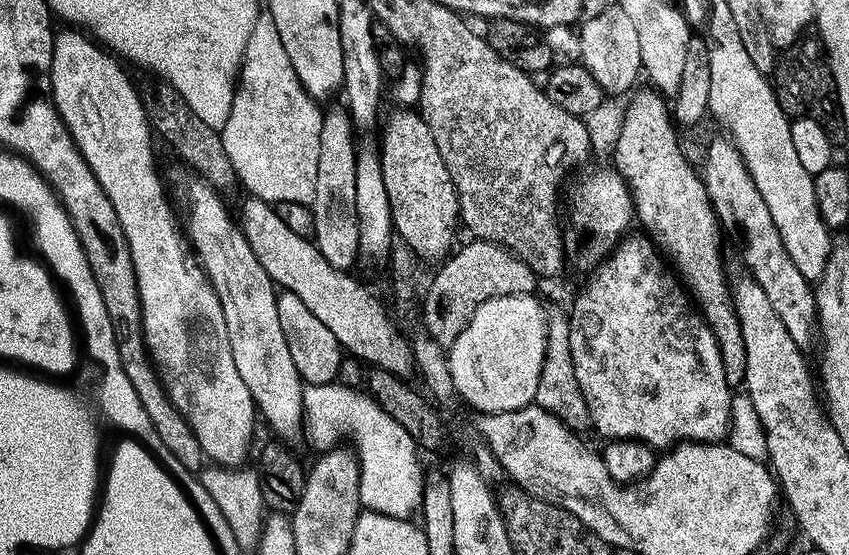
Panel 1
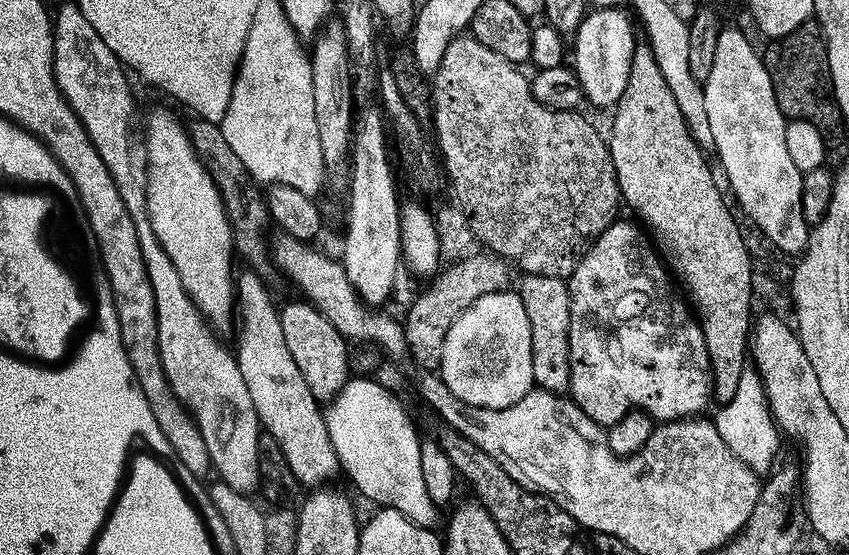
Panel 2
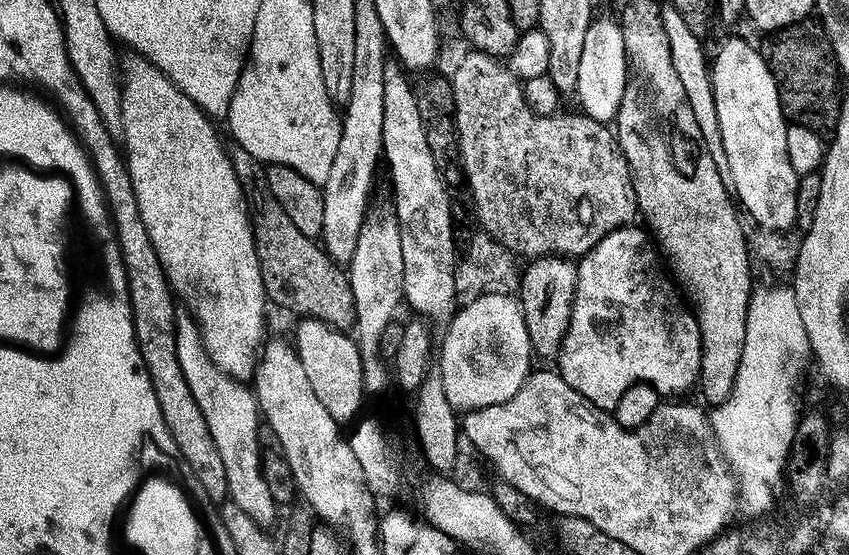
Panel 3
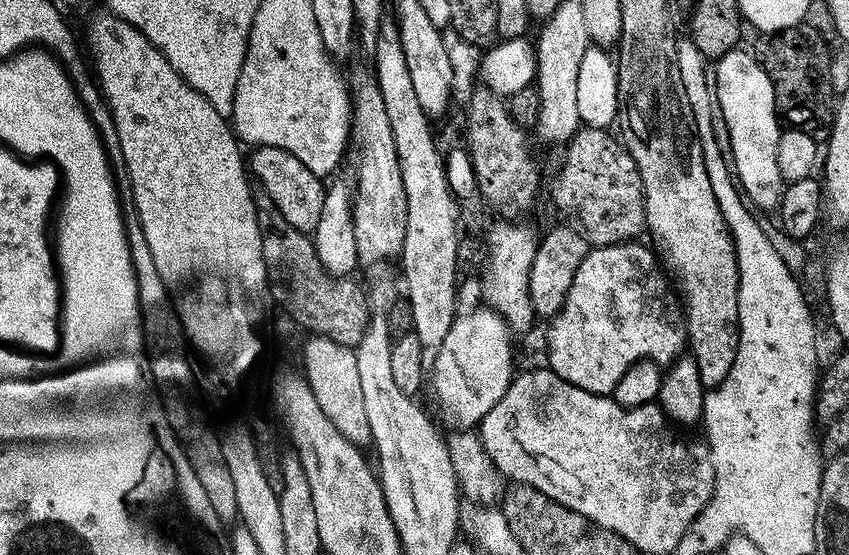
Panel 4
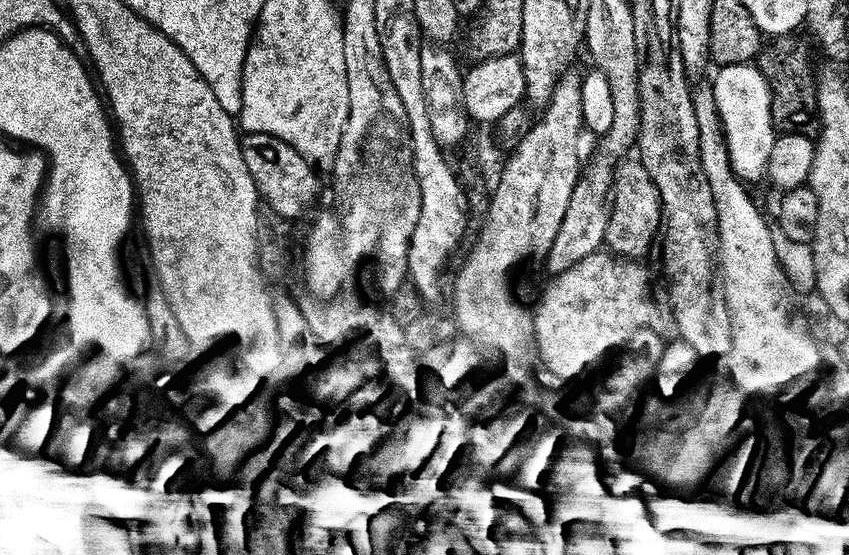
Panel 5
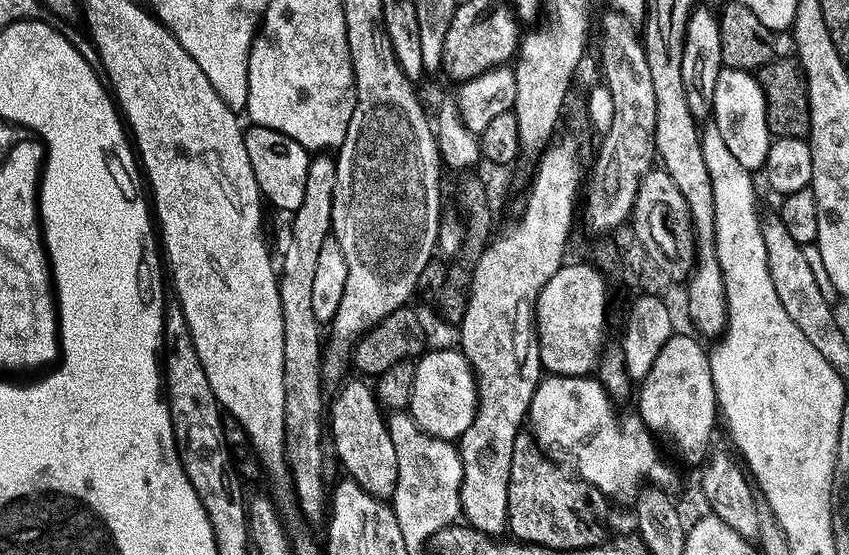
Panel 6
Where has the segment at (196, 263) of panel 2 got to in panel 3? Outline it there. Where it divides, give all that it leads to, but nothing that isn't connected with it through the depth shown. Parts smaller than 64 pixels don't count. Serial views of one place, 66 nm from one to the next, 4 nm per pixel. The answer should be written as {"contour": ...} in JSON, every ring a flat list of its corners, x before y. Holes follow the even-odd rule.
{"contour":[[128,54,128,57,121,59,118,64,118,76,120,79,120,119,119,127,124,127,124,140,122,136,122,151,126,157,130,182,134,186,134,198,138,202,138,210,142,214,142,222,146,226,146,234,150,234,150,242,154,246,154,254,158,254,158,262,162,270,168,275,168,287,172,289,175,299,181,305,185,304,187,315,191,316,200,327,200,337,206,346,206,354,230,378,241,382,248,382,253,379,256,370,256,361,265,343,264,336,264,306,266,297,263,290,262,276,259,274,258,256,255,254,254,238,252,237,251,218,248,212,248,204,244,193,241,191,238,178,235,176,234,166,231,165,231,158,228,156,228,149,225,142,220,141,216,133,213,117,207,116,170,78,158,70,158,66,150,63,145,56]]}

